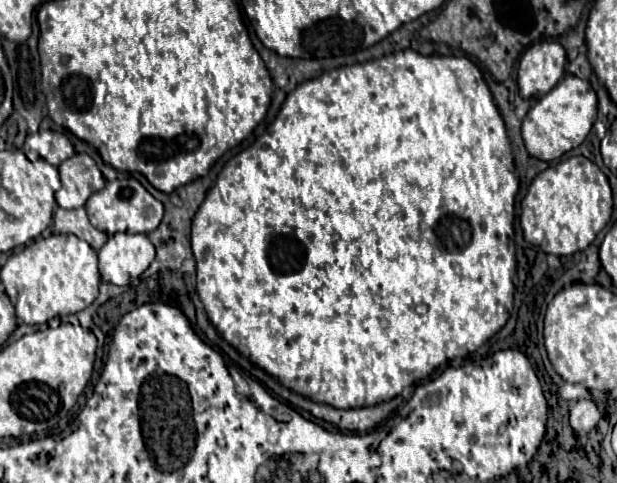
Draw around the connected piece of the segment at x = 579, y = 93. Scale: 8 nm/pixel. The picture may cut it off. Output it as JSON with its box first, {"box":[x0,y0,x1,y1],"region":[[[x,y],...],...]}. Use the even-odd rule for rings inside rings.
{"box":[523,75,597,161],"region":[[[565,75],[555,89],[543,95],[523,121],[523,141],[531,157],[541,161],[555,161],[573,147],[579,147],[597,119],[597,95],[589,81],[575,75]]]}

